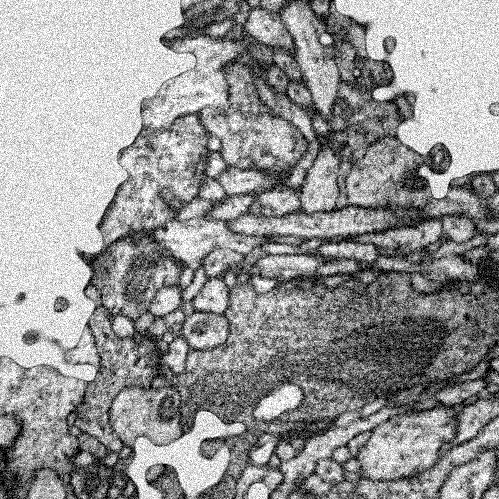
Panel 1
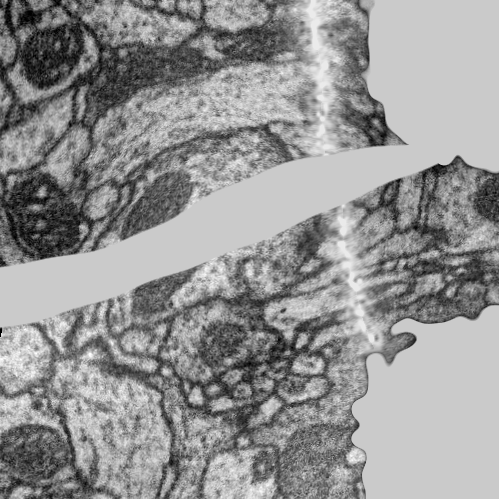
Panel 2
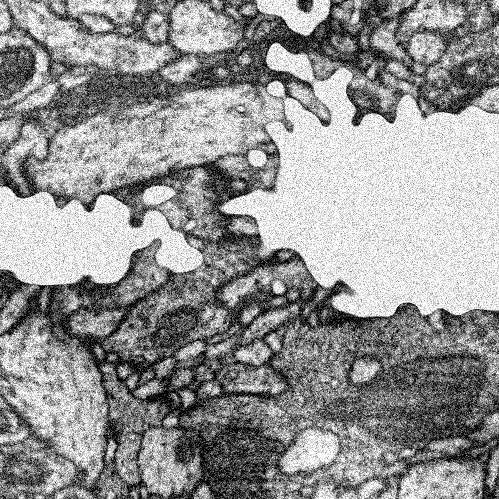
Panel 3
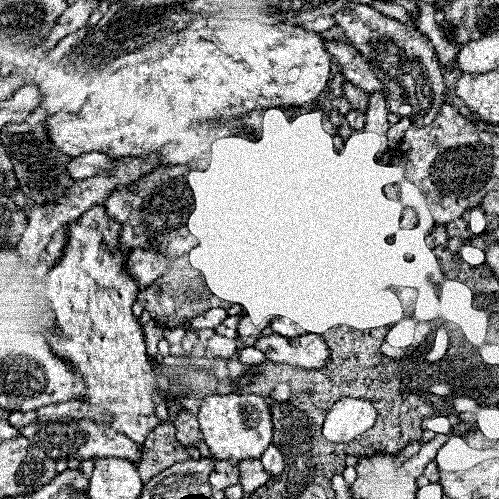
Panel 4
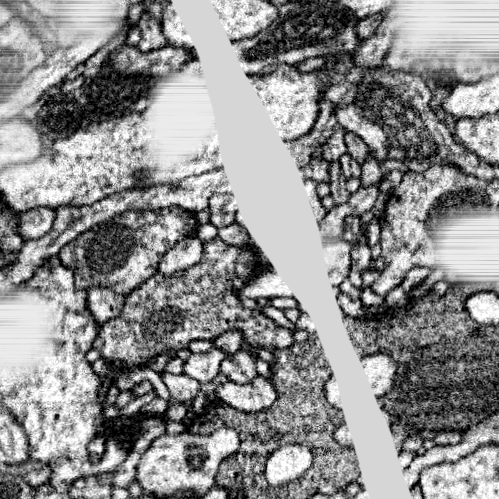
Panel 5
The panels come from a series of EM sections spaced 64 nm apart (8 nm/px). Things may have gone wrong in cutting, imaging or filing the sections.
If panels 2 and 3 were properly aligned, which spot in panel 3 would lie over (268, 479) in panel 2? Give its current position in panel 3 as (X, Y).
(190, 467)

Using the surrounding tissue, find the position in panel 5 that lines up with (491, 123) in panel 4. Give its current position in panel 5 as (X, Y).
(487, 166)

